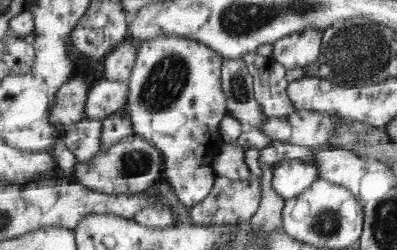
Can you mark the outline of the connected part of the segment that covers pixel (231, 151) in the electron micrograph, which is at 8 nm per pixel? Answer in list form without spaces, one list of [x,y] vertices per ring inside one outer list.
[[[225,143],[221,154],[214,158],[212,166],[218,176],[224,176],[233,182],[247,180],[251,176],[251,171],[245,163],[245,149],[238,143]]]

